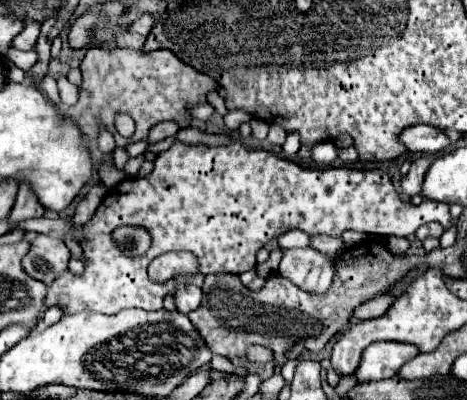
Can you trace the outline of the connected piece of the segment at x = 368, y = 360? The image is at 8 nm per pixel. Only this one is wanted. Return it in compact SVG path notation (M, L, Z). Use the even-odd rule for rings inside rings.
M375 341L369 345L359 361L359 367L355 371L357 383L371 383L389 379L397 373L397 369L417 357L421 351L411 343L393 343L393 341Z

